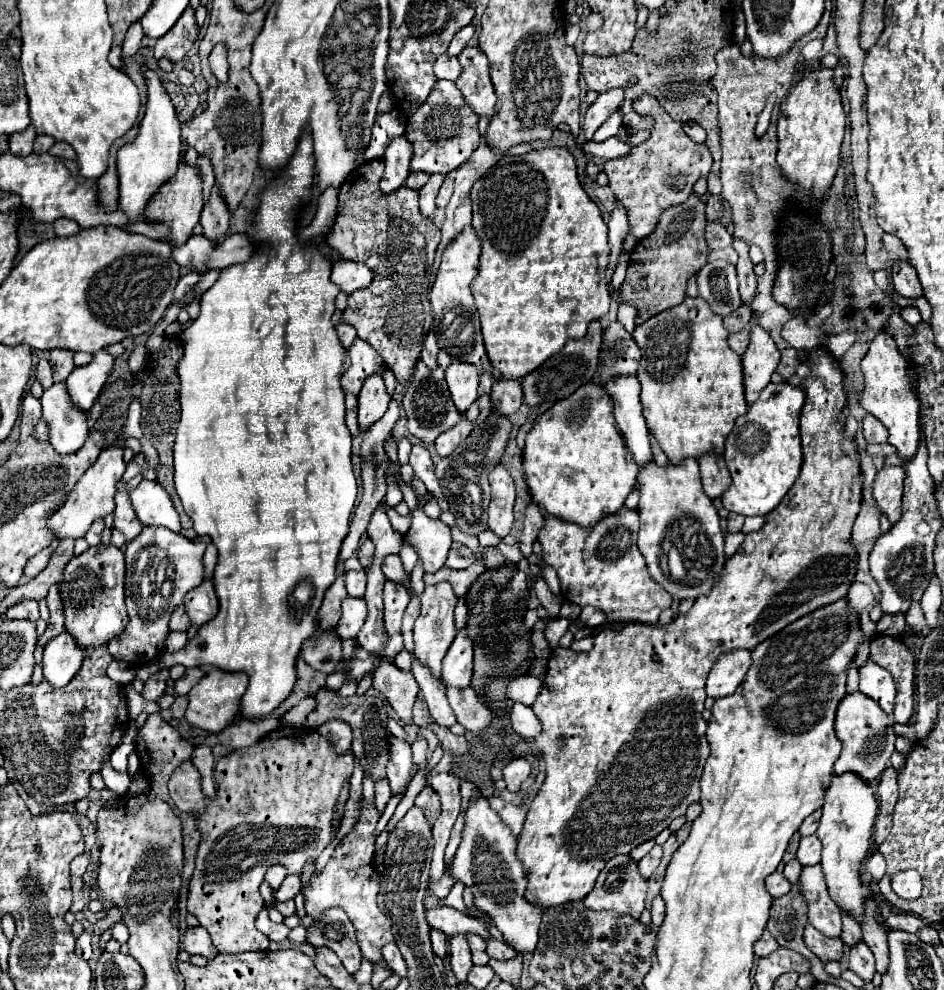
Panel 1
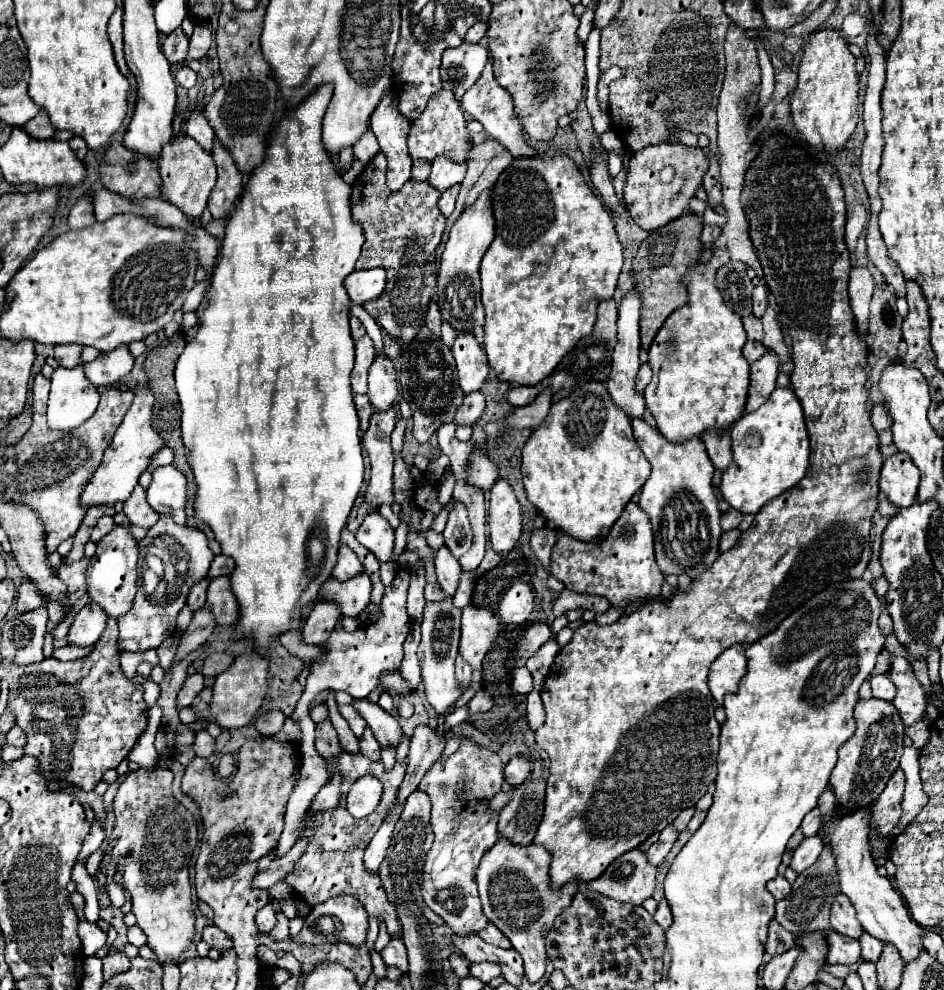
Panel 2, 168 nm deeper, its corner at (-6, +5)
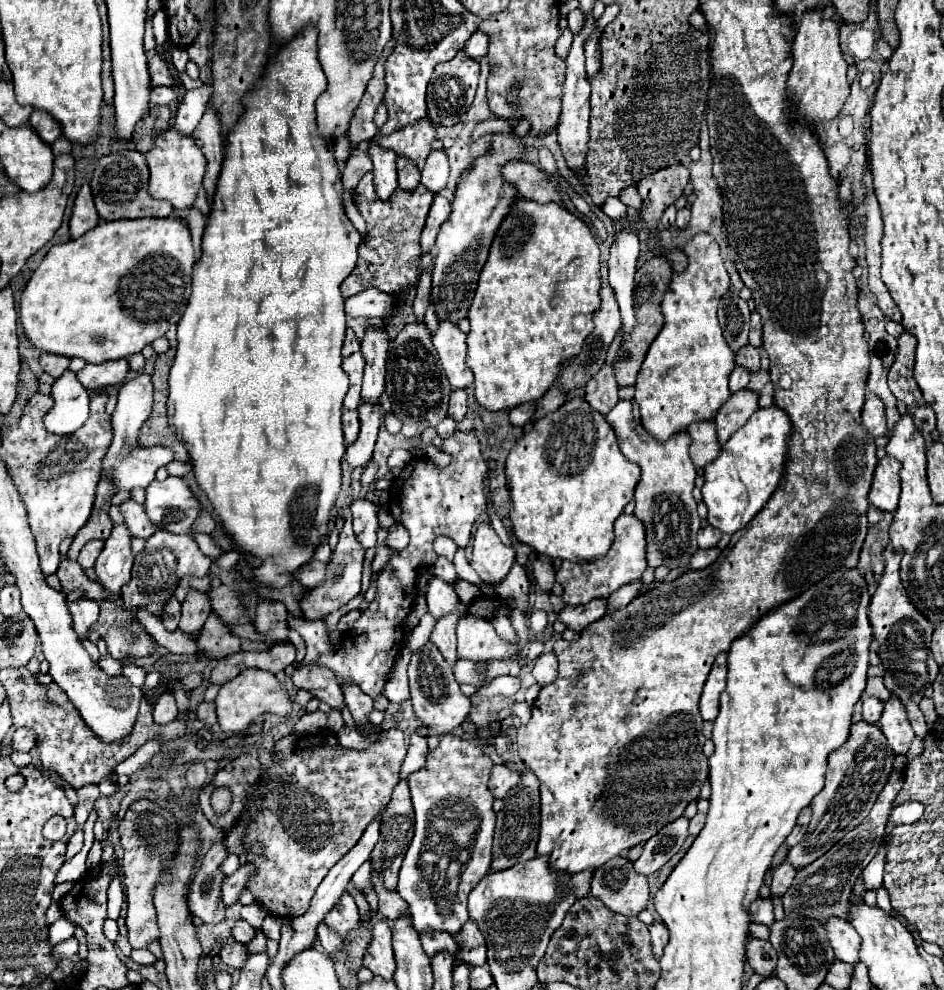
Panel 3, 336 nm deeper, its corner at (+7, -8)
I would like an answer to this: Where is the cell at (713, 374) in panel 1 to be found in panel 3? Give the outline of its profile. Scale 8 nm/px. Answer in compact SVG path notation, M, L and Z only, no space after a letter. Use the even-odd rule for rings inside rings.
M710 234L692 238L684 252L688 254L688 268L672 276L670 290L662 300L664 328L648 348L634 384L642 426L658 442L686 432L694 422L714 420L718 408L730 398L728 376L734 368L734 352L730 352L716 318L718 290L728 290L730 278Z

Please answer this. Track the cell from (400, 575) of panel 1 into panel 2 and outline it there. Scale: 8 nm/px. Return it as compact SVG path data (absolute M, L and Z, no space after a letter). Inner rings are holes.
M379 509L371 511L365 517L365 521L361 523L361 527L359 527L359 531L355 535L357 535L357 541L365 549L369 549L377 559L381 559L381 563L391 561L395 533L393 533L391 525L387 523L387 519L379 513Z

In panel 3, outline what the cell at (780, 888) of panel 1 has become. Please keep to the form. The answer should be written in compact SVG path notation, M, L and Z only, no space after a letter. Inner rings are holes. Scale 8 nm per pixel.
M770 898L754 900L754 904L748 910L750 910L752 922L762 922L762 924L768 924L768 926L774 922L774 906L772 906Z

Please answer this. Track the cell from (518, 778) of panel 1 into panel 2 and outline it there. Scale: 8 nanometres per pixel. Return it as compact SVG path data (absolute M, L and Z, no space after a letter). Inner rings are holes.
M511 757L503 769L505 781L511 785L521 785L531 775L531 761L525 757Z

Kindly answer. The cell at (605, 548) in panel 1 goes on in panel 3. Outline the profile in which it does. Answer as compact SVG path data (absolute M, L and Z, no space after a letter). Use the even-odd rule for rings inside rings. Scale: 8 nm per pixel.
M620 514L614 522L614 542L606 556L590 560L590 562L568 562L564 560L556 570L556 582L564 588L562 602L564 604L586 604L594 598L608 598L618 588L632 584L642 578L646 570L646 540L644 540L644 526L634 514Z

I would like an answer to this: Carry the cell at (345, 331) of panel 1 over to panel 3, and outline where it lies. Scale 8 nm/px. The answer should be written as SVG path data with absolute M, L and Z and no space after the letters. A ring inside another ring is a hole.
M352 328L346 330L346 338L344 338L344 346L342 346L342 356L350 356L352 352L358 352L360 350L360 342L354 334Z

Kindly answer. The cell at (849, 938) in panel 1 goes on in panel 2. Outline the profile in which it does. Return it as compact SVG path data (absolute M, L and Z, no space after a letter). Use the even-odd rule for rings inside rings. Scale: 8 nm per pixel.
M863 933L859 937L859 943L861 943L861 949L863 949L863 957L861 961L871 961L871 963L877 963L877 959L881 957L881 951L883 951L883 943L879 943L879 939Z

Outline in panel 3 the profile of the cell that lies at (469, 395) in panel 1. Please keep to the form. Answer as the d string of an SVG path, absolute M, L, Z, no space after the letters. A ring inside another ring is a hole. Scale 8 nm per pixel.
M444 320L438 326L438 332L432 336L432 344L438 352L446 378L452 390L466 390L474 382L474 374L466 364L466 334L458 326Z

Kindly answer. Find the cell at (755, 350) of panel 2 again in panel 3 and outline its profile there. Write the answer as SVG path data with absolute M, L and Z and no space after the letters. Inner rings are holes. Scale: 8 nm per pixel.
M734 366L732 374L730 374L730 392L738 392L742 388L746 388L750 382L750 372L744 366Z

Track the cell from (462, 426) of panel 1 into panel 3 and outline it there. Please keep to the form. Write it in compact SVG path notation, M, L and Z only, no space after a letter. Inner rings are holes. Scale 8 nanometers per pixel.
M454 390L450 394L450 406L448 406L448 416L454 422L462 422L468 412L468 402L466 402L466 390Z

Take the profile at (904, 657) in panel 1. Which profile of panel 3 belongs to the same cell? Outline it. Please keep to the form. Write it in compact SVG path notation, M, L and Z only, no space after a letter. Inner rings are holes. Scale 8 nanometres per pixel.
M894 694L884 702L884 710L880 716L880 730L884 732L890 748L896 754L906 754L910 742L914 740L914 730L910 726L904 704Z

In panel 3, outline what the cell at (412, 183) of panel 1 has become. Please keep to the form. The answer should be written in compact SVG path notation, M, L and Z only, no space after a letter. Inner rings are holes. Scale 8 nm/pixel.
M398 158L398 184L402 190L414 190L420 184L420 172L408 158Z

